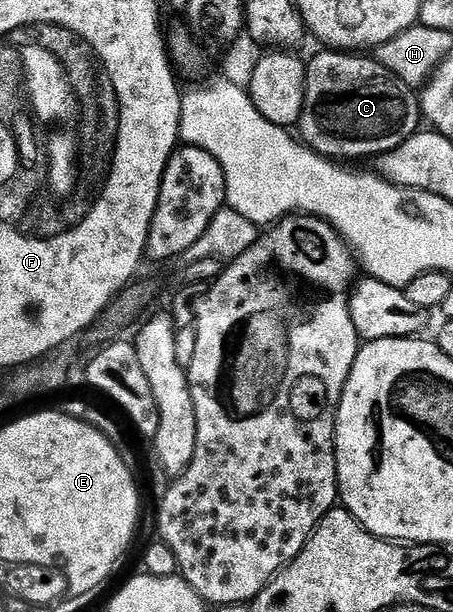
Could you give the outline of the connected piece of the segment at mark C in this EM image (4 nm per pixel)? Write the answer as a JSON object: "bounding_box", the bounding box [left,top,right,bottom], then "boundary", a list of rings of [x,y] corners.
{"bounding_box":[299,52,422,160],"boundary":[[[325,52],[308,59],[305,68],[305,99],[299,123],[304,145],[330,160],[341,158],[370,158],[391,152],[417,133],[422,121],[421,104],[414,87],[409,86],[395,72],[387,72],[376,57],[361,58],[357,52]]]}

